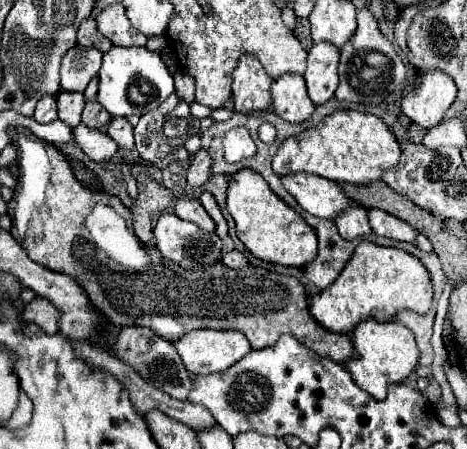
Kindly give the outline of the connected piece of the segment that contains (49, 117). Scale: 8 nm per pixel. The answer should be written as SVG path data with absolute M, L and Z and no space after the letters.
M43 96L39 102L37 102L37 108L35 108L35 114L33 114L35 122L39 124L51 124L55 122L59 116L57 116L57 106L55 106L55 98L51 96Z

